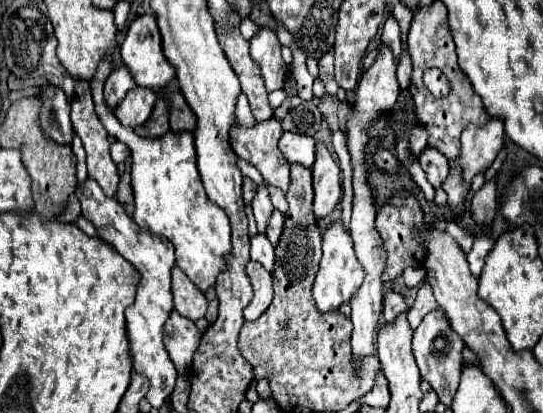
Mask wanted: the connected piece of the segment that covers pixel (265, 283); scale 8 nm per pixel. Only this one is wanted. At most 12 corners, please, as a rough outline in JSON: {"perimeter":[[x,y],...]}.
{"perimeter":[[248,262],[246,272],[254,298],[244,318],[256,320],[272,304],[272,274],[260,262]]}

